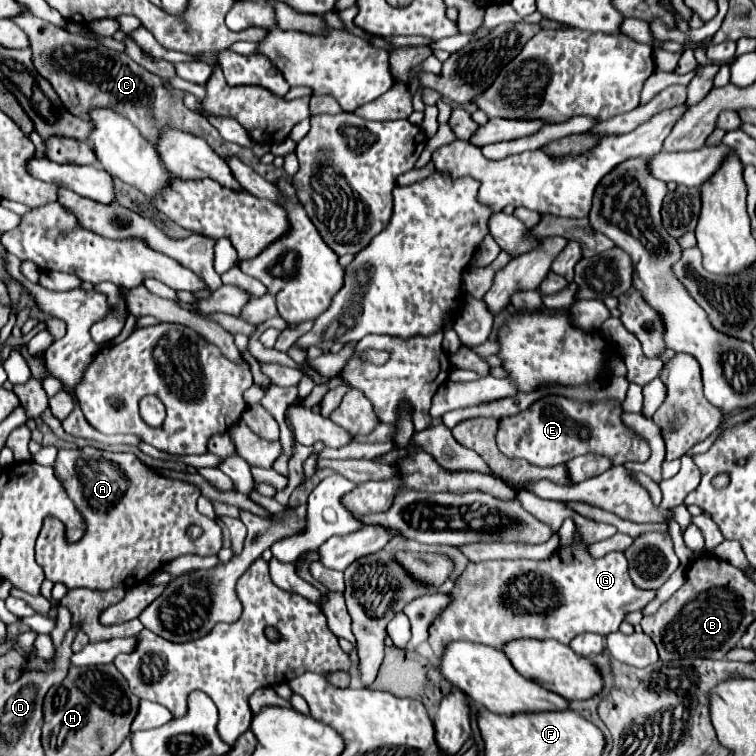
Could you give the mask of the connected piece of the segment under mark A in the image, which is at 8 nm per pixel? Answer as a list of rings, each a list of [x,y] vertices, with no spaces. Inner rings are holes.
[[[97,448],[59,450],[53,470],[55,470],[55,476],[61,480],[67,496],[85,514],[85,520],[89,526],[85,536],[75,544],[67,544],[63,540],[63,524],[53,516],[45,518],[43,528],[39,532],[37,546],[35,546],[37,564],[43,568],[47,580],[61,582],[67,586],[67,590],[73,590],[73,588],[109,590],[115,586],[121,586],[127,590],[137,584],[143,584],[161,566],[165,566],[167,562],[171,562],[181,554],[215,556],[221,548],[221,528],[217,526],[215,520],[209,520],[207,516],[197,512],[195,502],[201,496],[201,490],[195,484],[169,480],[165,476],[155,474],[131,452],[113,454]],[[189,526],[199,526],[203,534],[191,540],[191,536],[187,534]]]

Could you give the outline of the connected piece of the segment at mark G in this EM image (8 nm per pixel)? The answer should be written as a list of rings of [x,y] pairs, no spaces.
[[[577,538],[571,546],[559,548],[549,560],[533,562],[533,560],[493,560],[493,562],[471,562],[467,570],[459,576],[457,586],[453,588],[453,602],[445,608],[439,620],[431,626],[429,644],[435,652],[435,658],[441,656],[441,648],[453,640],[469,640],[487,644],[493,648],[501,648],[505,642],[515,638],[537,638],[537,640],[557,640],[561,644],[569,644],[577,634],[595,632],[607,636],[619,630],[619,624],[627,614],[643,610],[657,592],[641,590],[633,584],[627,560],[621,552],[605,554],[603,558],[593,558],[583,546],[579,546]]]

